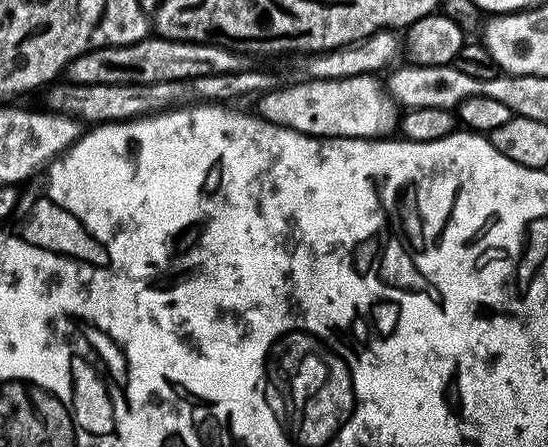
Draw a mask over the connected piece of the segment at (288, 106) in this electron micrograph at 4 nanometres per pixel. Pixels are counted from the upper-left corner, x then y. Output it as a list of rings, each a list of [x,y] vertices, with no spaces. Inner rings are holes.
[[[374,74],[337,80],[313,78],[268,90],[258,99],[260,118],[318,138],[387,138],[399,128],[401,107],[387,91],[387,83]]]

